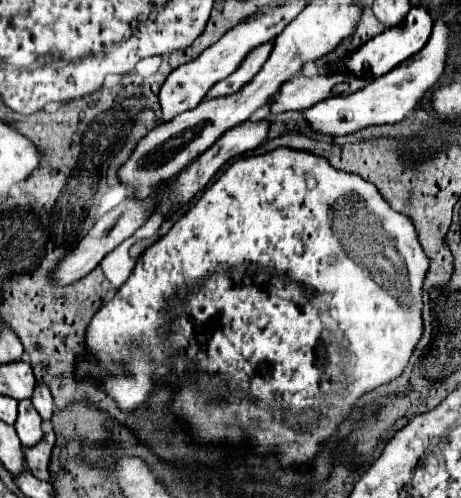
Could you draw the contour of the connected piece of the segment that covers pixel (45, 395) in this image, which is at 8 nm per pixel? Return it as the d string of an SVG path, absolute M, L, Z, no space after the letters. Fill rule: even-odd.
M44 384L36 386L36 392L32 396L32 404L36 408L36 412L42 416L42 420L52 420L54 414L54 402L52 402L52 394Z

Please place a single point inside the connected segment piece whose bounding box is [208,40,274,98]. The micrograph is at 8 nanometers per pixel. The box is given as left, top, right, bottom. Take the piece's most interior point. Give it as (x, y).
(255, 60)

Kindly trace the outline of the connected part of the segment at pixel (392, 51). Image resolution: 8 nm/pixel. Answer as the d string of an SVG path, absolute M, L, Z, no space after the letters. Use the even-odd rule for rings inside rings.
M412 6L412 10L406 16L406 24L402 28L394 30L396 36L376 36L370 42L362 44L354 54L350 54L338 68L348 68L350 72L356 74L370 74L370 76L382 76L386 72L390 72L396 64L404 62L408 56L416 54L428 40L430 32L432 32L432 16L430 10L424 6Z

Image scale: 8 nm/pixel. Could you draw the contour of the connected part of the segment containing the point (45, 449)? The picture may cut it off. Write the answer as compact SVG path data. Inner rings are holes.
M50 432L40 440L40 444L36 444L32 448L24 448L24 458L26 458L28 470L38 480L46 480L46 482L50 480L48 466L50 466L50 456L52 456L54 444L56 444L56 436L54 436L54 432Z

